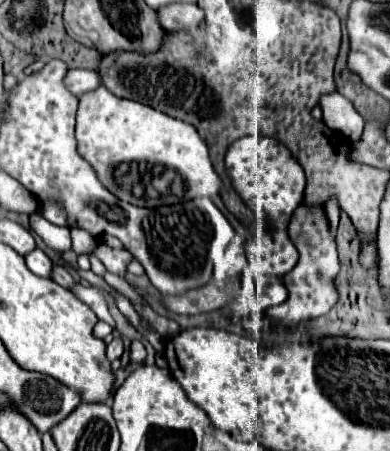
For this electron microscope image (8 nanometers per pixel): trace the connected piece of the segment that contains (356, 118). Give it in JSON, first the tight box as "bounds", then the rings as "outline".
{"bounds":[320,91,364,141],"outline":[[[338,91],[324,95],[320,99],[320,107],[324,111],[324,123],[330,129],[340,131],[342,135],[346,135],[352,141],[360,141],[362,129],[364,129],[364,119],[352,107],[352,103],[348,103],[348,99],[344,99],[344,95],[340,95]]]}

